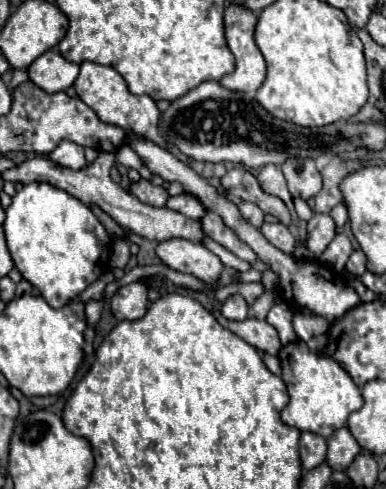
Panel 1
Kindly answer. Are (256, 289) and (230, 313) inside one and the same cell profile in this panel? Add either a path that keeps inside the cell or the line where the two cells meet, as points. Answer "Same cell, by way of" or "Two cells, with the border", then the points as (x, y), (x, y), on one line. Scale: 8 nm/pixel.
Two cells, with the border (222, 302), (225, 302), (231, 295), (239, 294), (245, 298), (245, 301), (248, 303), (248, 306), (251, 307)

